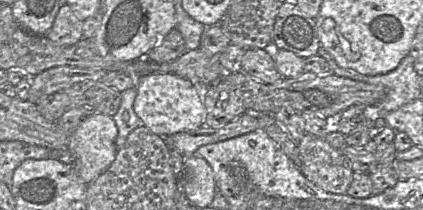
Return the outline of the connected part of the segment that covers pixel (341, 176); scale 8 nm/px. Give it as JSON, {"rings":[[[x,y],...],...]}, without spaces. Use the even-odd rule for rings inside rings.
{"rings":[[[308,133],[297,145],[302,174],[326,192],[346,194],[354,171],[342,151],[334,149],[323,138]]]}

